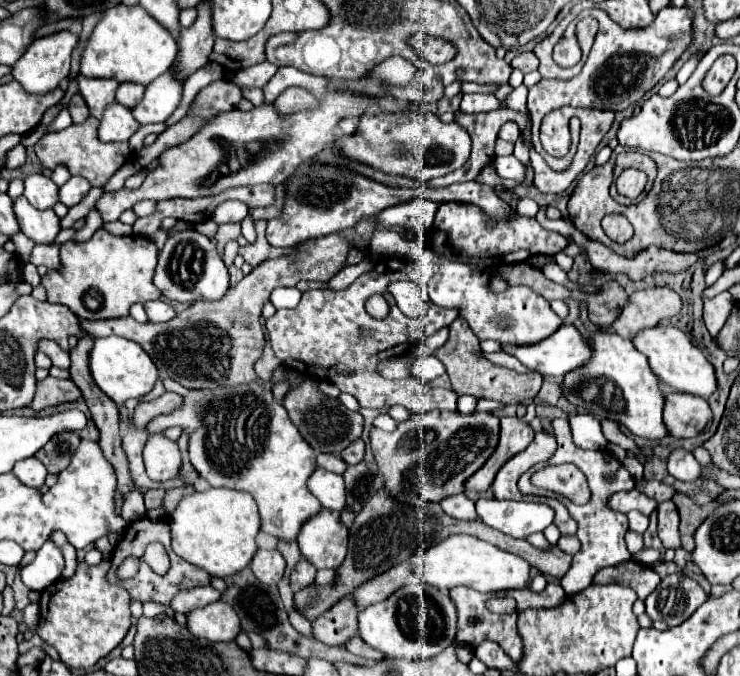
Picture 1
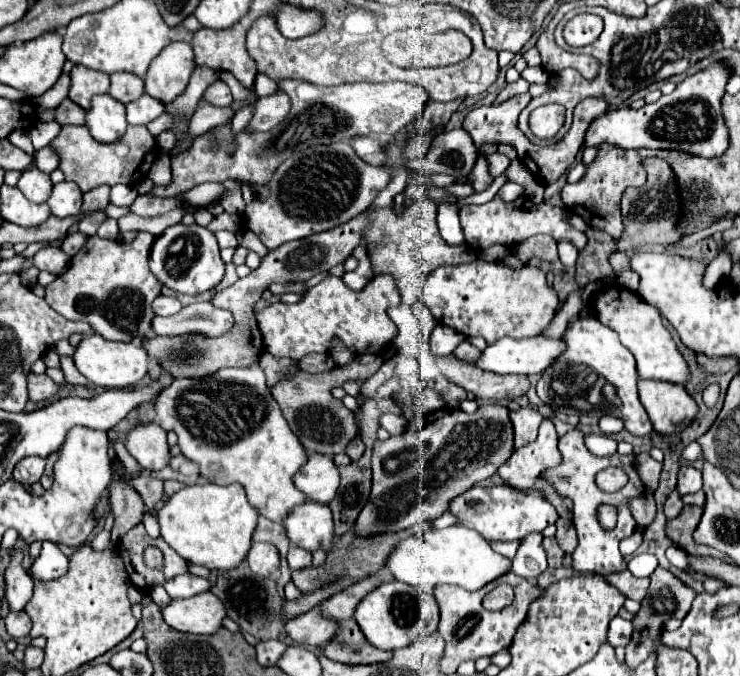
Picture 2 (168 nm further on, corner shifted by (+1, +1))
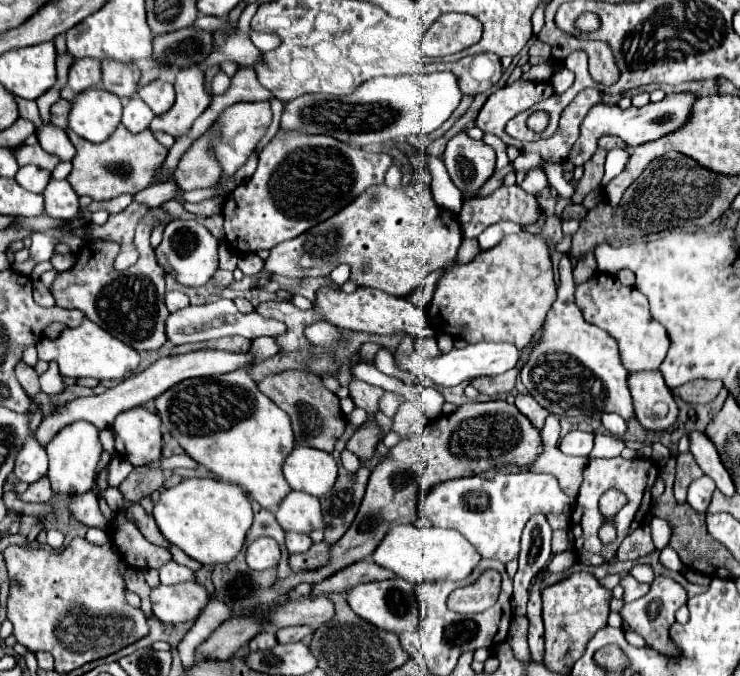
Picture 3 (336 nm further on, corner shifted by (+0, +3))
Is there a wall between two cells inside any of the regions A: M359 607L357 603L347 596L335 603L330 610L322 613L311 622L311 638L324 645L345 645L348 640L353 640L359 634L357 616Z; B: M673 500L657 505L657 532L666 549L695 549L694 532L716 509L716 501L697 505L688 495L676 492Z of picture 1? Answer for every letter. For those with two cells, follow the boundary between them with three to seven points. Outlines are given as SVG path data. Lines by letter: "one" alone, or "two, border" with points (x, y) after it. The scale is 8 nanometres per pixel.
A: one
B: two, border (673, 500), (679, 517), (678, 534), (681, 546)

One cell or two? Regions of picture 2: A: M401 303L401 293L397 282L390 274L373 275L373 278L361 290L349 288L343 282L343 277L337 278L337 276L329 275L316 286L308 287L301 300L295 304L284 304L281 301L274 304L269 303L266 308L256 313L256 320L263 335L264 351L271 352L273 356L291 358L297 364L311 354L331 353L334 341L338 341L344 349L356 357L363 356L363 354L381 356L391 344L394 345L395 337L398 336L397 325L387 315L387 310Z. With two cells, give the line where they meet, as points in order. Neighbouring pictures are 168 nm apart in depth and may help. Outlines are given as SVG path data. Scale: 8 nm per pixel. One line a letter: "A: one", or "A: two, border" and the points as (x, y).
A: one

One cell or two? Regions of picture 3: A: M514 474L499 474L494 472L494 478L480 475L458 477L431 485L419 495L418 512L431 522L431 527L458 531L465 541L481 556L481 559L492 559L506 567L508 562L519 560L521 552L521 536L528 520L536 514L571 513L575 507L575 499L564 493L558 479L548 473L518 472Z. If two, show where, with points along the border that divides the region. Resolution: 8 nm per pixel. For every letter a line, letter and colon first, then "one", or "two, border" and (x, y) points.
A: one

